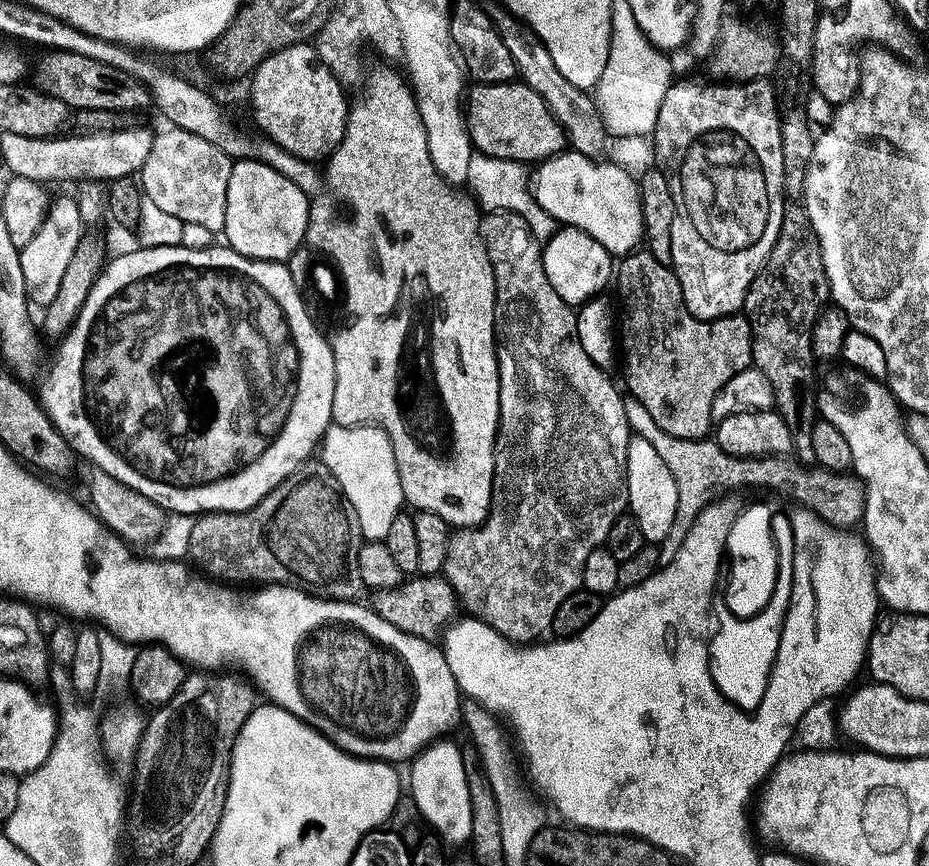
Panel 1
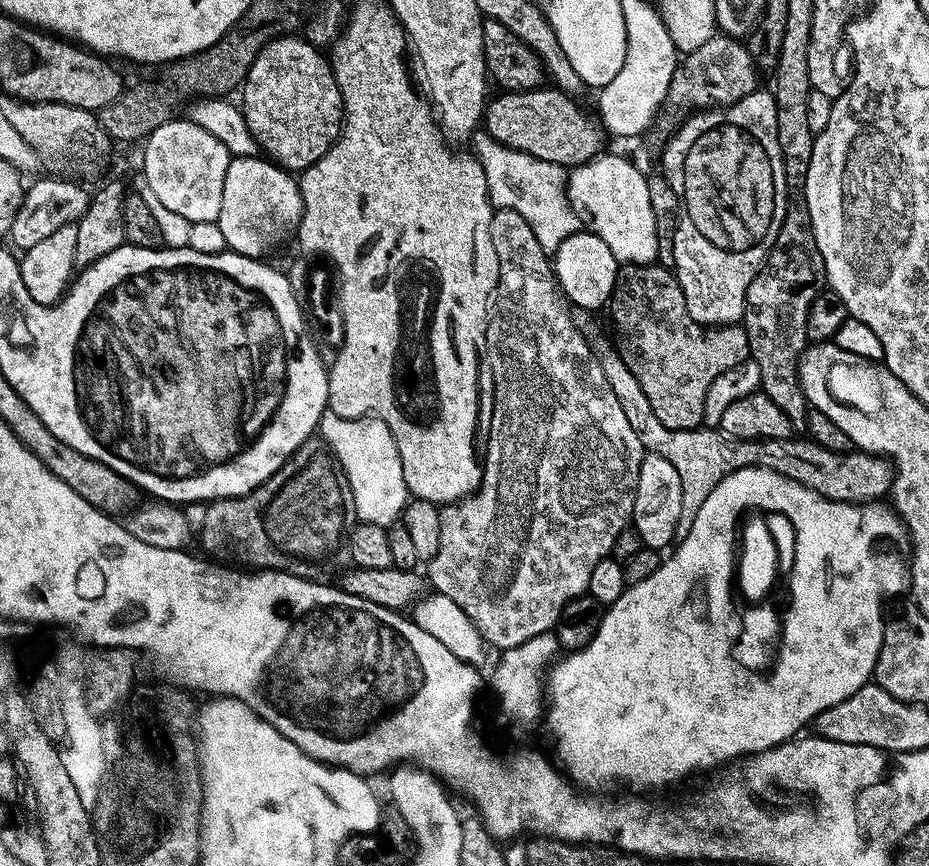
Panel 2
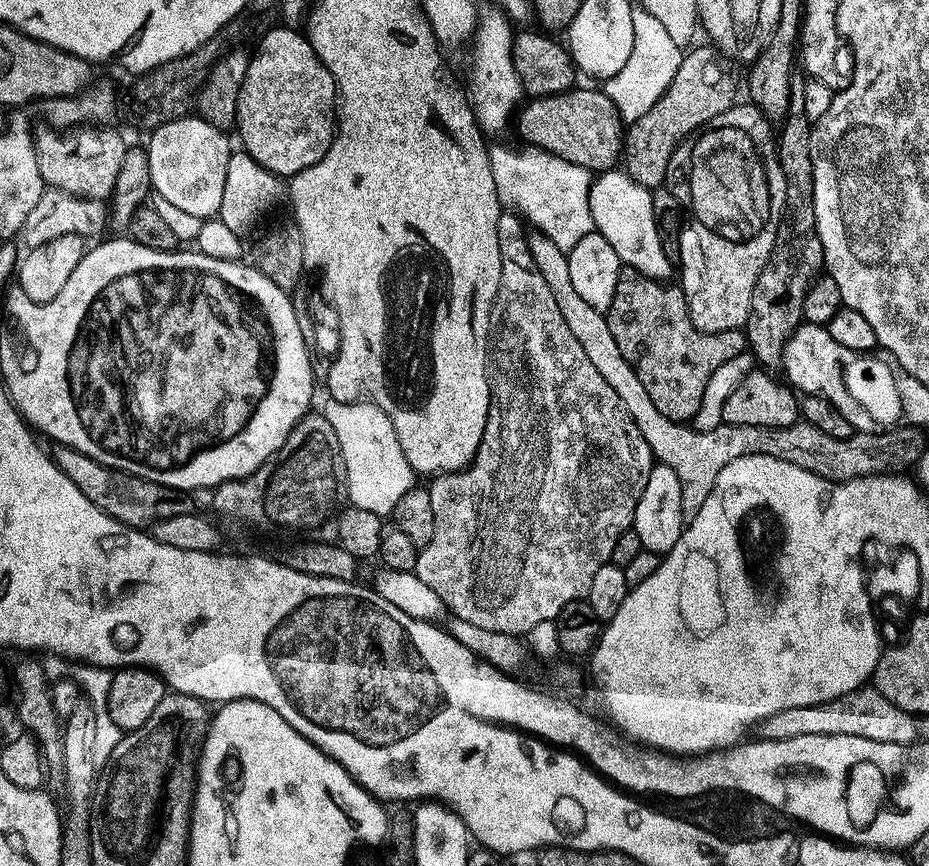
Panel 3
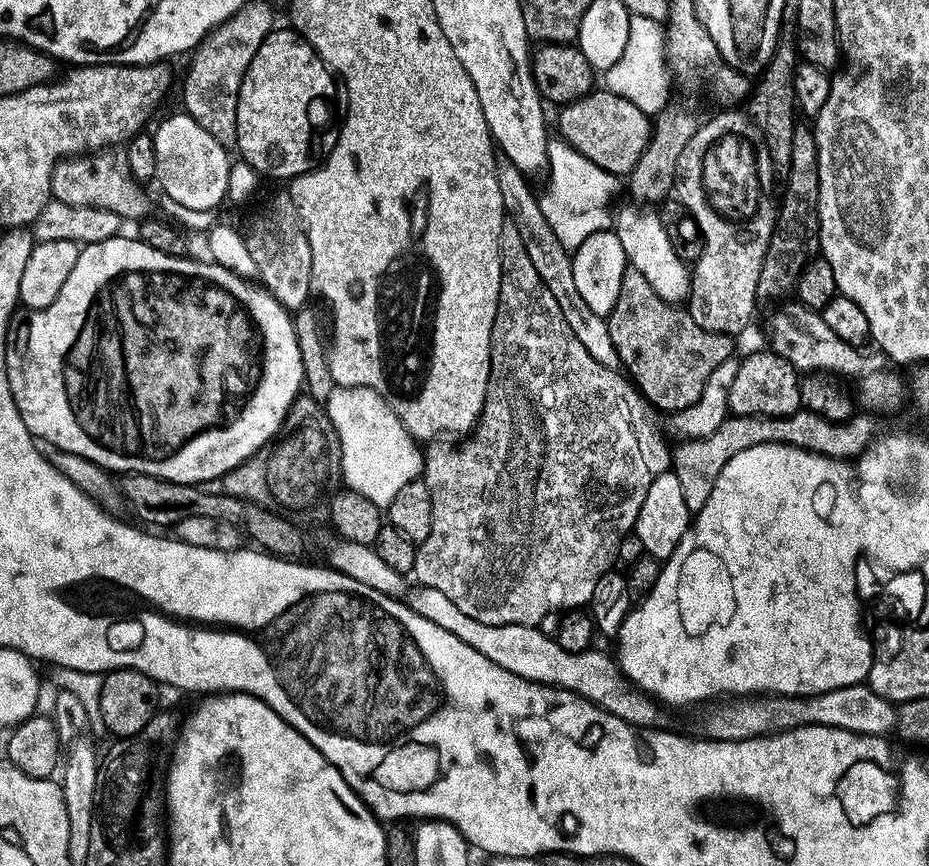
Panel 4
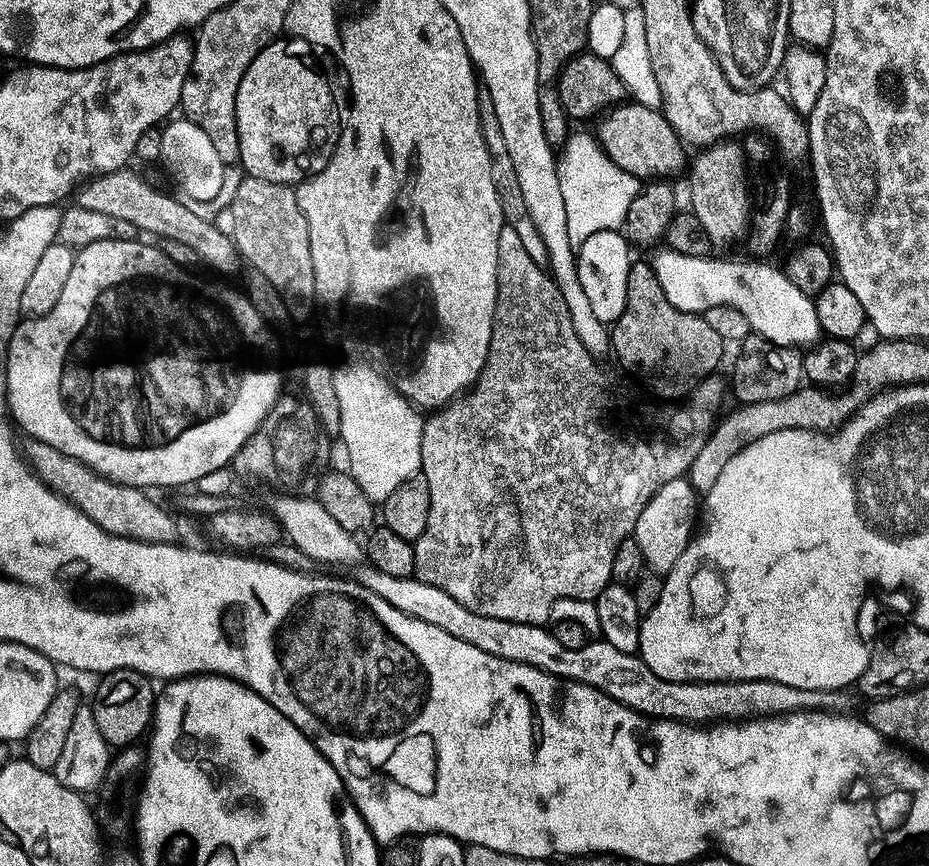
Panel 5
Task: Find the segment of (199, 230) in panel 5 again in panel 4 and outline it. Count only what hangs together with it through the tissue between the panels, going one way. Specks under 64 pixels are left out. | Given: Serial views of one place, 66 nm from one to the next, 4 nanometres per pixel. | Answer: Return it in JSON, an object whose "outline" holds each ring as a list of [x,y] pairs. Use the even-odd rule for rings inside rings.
{"outline":[[[109,150],[60,161],[52,179],[52,195],[58,203],[80,208],[96,208],[120,216],[124,222],[144,222],[153,215],[152,204],[140,181],[132,177],[128,157],[123,151]]]}

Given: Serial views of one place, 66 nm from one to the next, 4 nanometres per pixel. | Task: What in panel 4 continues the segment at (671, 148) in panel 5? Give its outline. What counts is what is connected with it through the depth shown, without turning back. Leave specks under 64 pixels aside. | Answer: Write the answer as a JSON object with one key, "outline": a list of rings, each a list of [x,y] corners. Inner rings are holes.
{"outline":[[[594,90],[586,98],[561,107],[559,112],[559,139],[617,178],[631,177],[652,144],[653,121],[634,102],[626,102],[626,98],[613,92]]]}

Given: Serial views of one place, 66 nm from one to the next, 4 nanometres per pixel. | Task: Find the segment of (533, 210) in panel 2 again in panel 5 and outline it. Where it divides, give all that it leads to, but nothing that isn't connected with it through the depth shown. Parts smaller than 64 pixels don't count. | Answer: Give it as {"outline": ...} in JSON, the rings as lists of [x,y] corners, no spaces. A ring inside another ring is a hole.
{"outline":[[[573,133],[565,143],[557,168],[566,203],[567,230],[572,247],[579,249],[594,236],[604,232],[621,231],[629,216],[634,199],[642,190],[639,177],[623,172],[605,154],[597,137],[592,133]]]}

